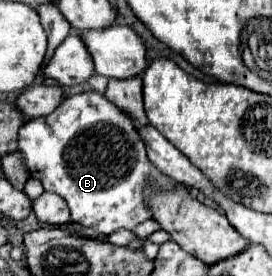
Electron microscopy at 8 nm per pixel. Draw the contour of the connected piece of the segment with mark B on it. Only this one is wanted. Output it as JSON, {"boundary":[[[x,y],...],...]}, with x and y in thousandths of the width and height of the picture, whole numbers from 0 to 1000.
{"boundary":[[[349,330],[261,344],[188,417],[107,431],[70,467],[70,554],[85,554],[114,641],[143,649],[165,692],[195,692],[246,728],[261,757],[261,793],[305,822],[364,837],[371,851],[408,851],[438,830],[489,837],[511,808],[563,786],[526,707],[540,663],[555,663],[570,692],[629,692],[658,670],[621,634],[599,634],[540,576],[526,504],[511,504],[511,482],[496,475],[482,431],[445,395],[430,395],[386,344]]]}

